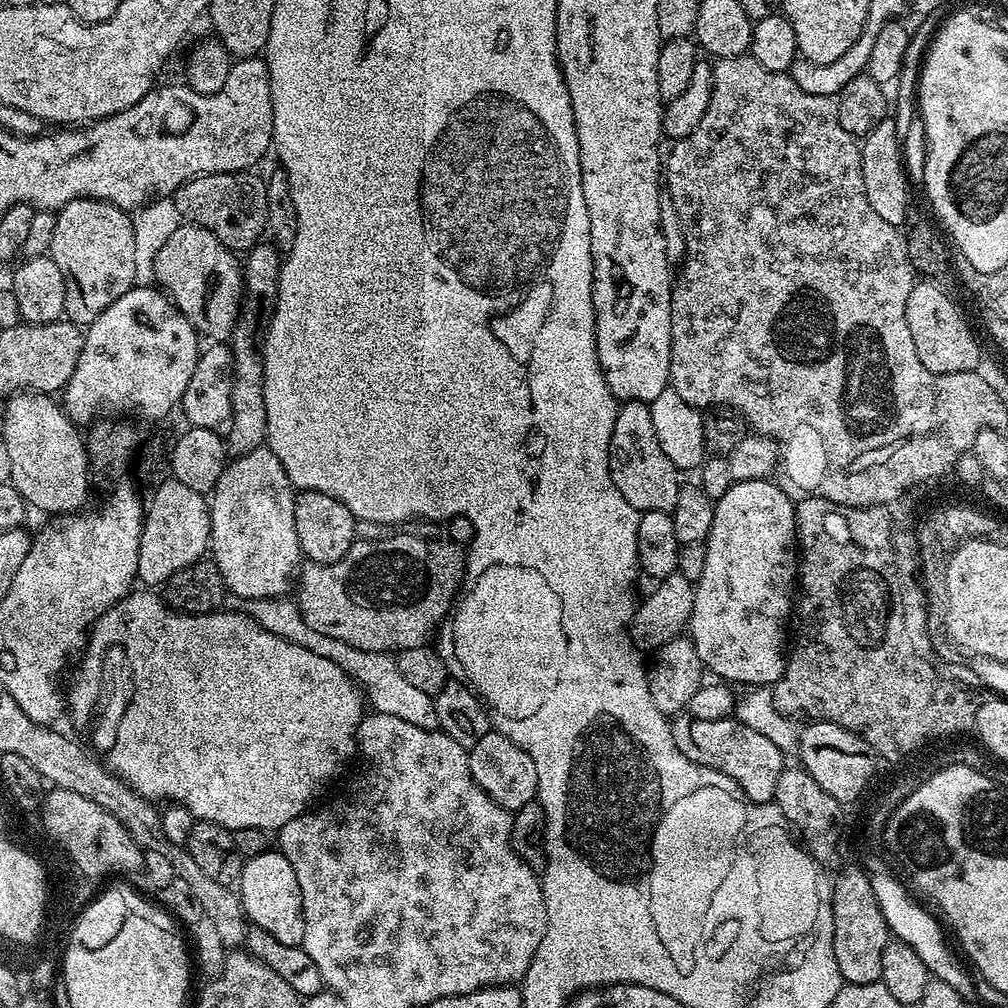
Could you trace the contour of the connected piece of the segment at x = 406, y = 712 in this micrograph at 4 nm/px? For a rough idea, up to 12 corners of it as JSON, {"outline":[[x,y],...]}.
{"outline":[[225,597],[272,634],[329,658],[375,711],[439,729],[435,699],[391,653],[314,630],[288,598]]}

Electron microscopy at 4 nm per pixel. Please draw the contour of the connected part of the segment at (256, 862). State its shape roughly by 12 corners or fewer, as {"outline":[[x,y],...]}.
{"outline":[[283,852],[247,857],[238,895],[251,923],[303,945],[298,874]]}

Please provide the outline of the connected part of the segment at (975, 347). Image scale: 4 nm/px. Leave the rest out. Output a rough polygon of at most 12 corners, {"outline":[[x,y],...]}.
{"outline":[[916,282],[906,326],[931,372],[975,372],[980,344],[936,282]]}

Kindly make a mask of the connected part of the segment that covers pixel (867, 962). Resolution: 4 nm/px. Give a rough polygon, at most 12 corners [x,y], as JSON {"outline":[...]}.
{"outline":[[869,873],[832,886],[841,981],[874,984],[890,931]]}

